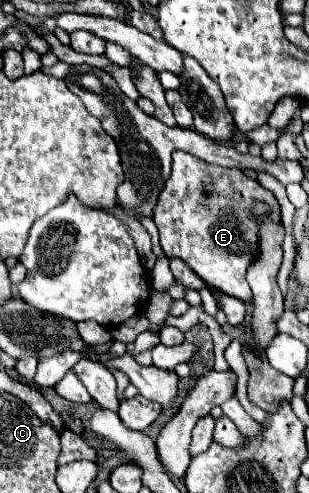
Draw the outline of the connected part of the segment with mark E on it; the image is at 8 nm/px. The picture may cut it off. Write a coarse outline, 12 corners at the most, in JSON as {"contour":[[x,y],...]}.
{"contour":[[173,152],[159,194],[165,256],[251,300],[253,202],[281,208],[241,170]]}

